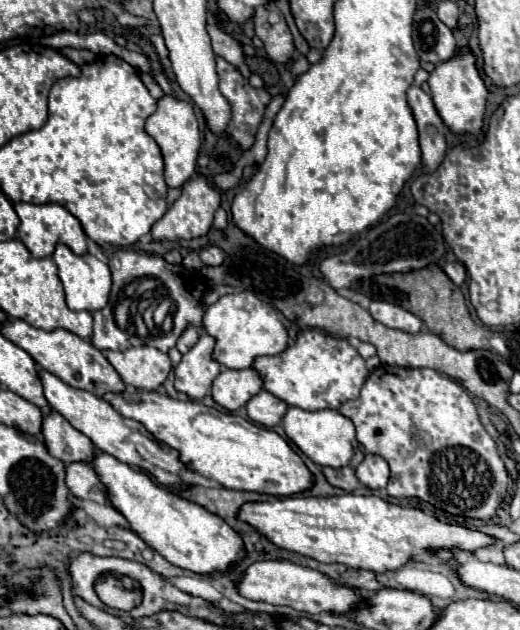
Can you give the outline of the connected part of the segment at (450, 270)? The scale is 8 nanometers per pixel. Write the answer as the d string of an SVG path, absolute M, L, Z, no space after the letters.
M454 261L454 263L446 263L444 267L444 273L456 283L456 285L462 285L466 281L466 269L460 261Z

